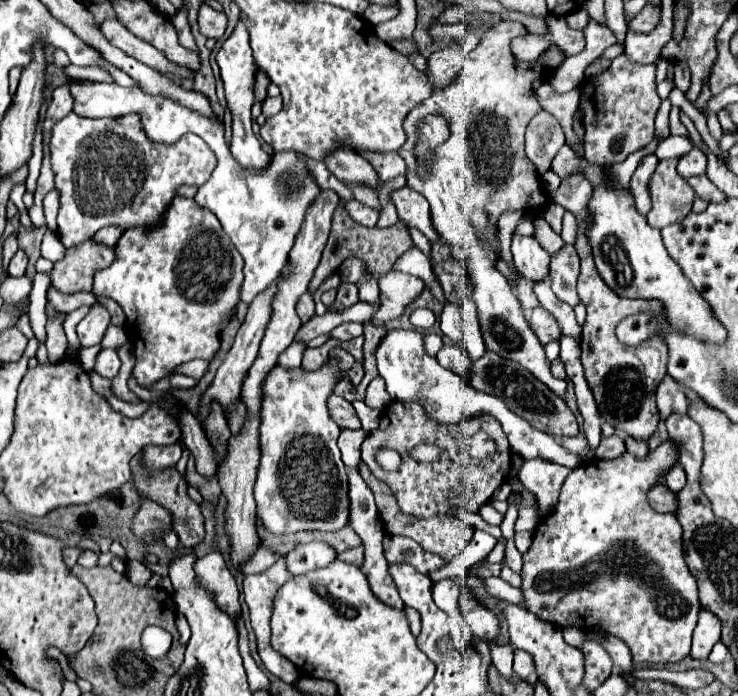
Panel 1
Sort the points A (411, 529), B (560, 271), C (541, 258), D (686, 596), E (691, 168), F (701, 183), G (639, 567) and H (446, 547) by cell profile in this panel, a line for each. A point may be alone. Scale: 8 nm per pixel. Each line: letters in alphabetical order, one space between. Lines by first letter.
A H
B
C
D G
E
F

